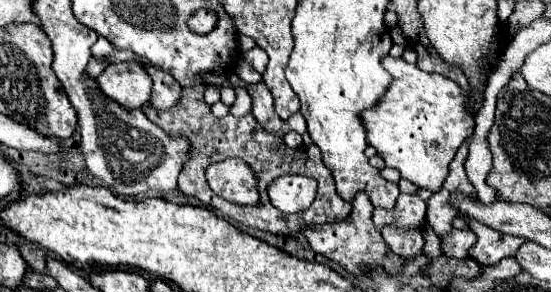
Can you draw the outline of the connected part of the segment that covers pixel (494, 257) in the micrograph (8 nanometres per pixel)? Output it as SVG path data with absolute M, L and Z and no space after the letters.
M463 217L463 219L469 225L469 229L477 235L477 243L469 249L469 257L483 267L491 267L491 265L497 265L501 259L515 257L517 249L525 243L525 239L521 237L505 235L475 219L469 219L469 217Z

